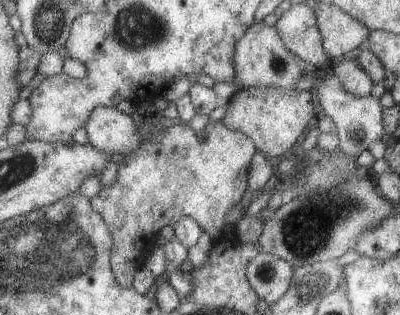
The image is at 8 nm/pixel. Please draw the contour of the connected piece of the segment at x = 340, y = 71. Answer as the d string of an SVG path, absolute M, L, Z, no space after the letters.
M354 55L353 59L354 60L343 60L341 56L341 58L335 60L335 76L349 93L359 97L371 95L374 83L363 71L363 68L361 68Z

